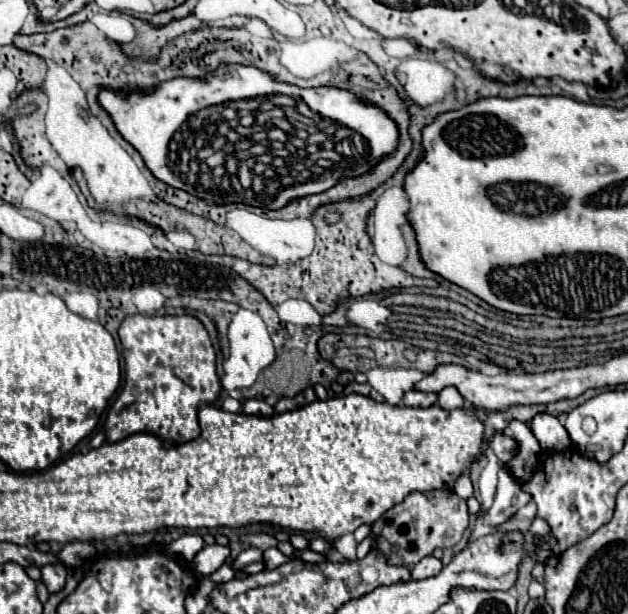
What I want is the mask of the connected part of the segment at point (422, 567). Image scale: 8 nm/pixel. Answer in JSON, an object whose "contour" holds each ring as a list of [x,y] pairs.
{"contour":[[[425,556],[421,562],[417,562],[411,570],[411,578],[413,580],[425,580],[425,578],[433,578],[437,576],[437,572],[441,572],[443,562],[437,560],[435,556]]]}

